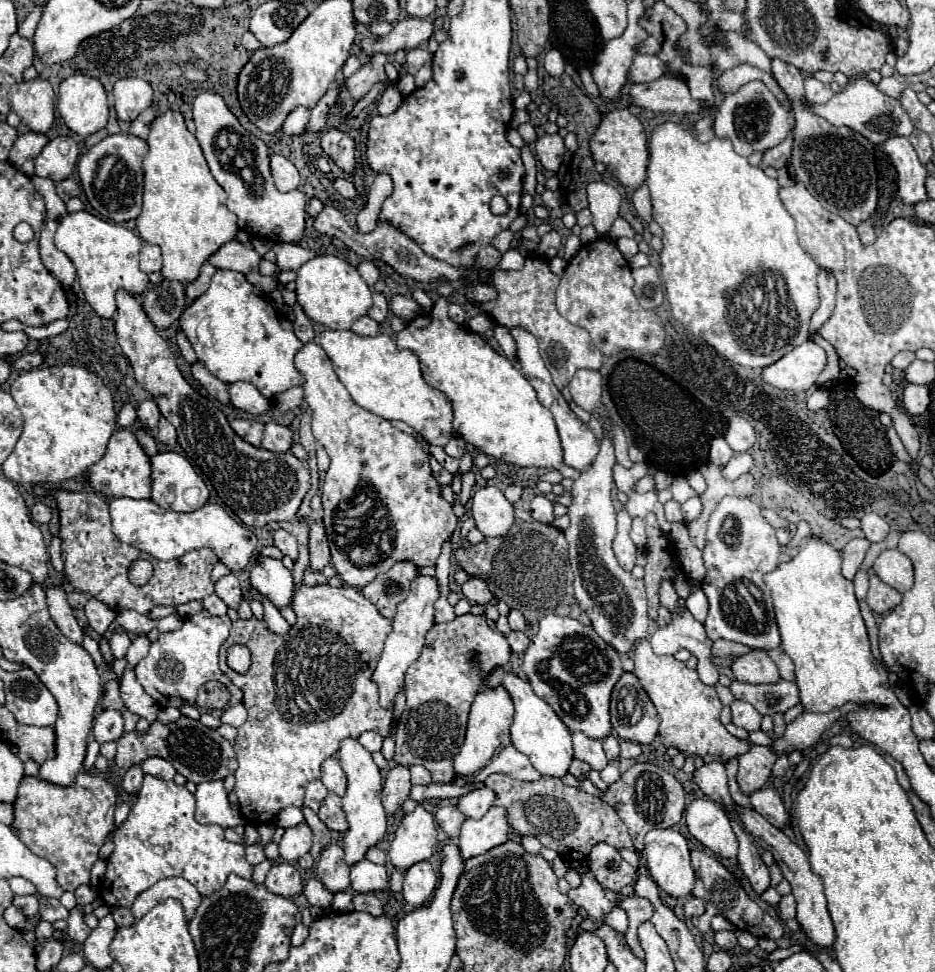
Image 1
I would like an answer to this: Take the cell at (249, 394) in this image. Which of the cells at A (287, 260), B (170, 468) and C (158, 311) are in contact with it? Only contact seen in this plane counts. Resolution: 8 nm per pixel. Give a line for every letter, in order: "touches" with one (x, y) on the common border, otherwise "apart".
A: apart
B: apart
C: apart

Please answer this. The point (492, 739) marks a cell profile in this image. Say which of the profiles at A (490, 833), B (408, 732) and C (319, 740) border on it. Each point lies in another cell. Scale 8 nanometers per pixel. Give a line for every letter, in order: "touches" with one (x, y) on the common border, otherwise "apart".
A: apart
B: touches (465, 730)
C: apart

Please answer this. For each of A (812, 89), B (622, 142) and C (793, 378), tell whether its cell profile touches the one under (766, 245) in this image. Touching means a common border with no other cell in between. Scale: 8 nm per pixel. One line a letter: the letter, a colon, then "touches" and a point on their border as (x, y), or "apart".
A: apart
B: touches (648, 158)
C: touches (785, 353)

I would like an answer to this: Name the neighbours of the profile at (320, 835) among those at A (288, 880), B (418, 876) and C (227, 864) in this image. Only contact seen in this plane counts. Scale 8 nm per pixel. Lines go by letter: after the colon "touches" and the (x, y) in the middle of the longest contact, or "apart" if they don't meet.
A: apart
B: apart
C: apart

